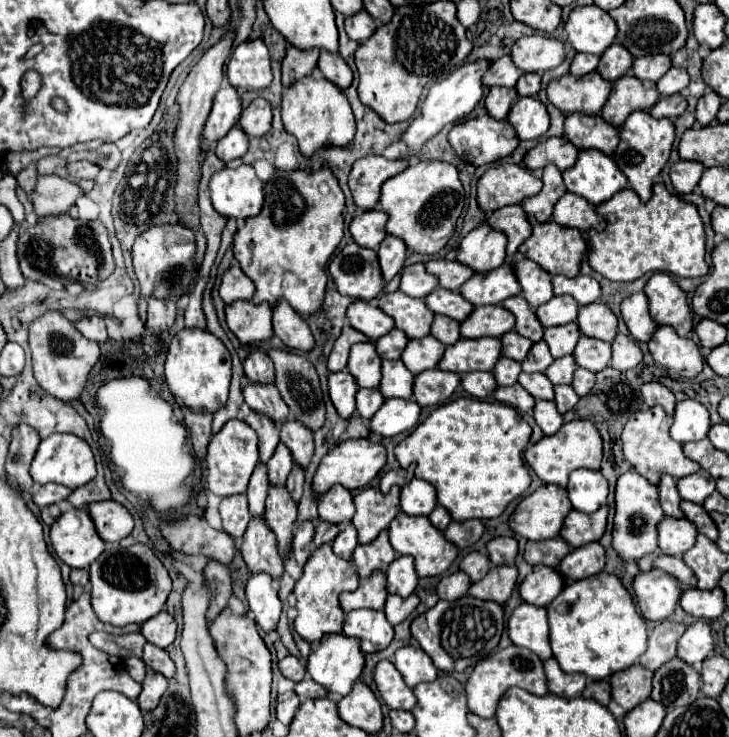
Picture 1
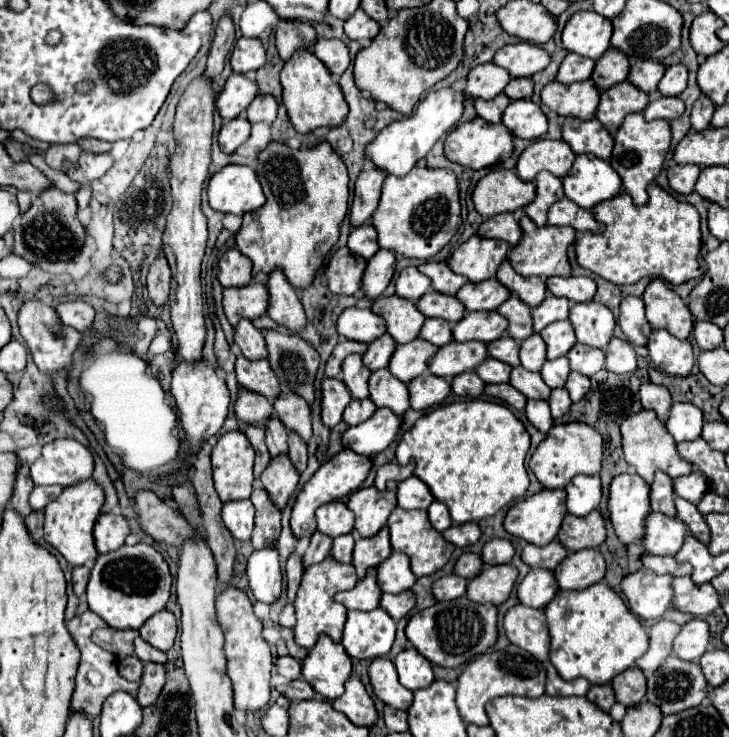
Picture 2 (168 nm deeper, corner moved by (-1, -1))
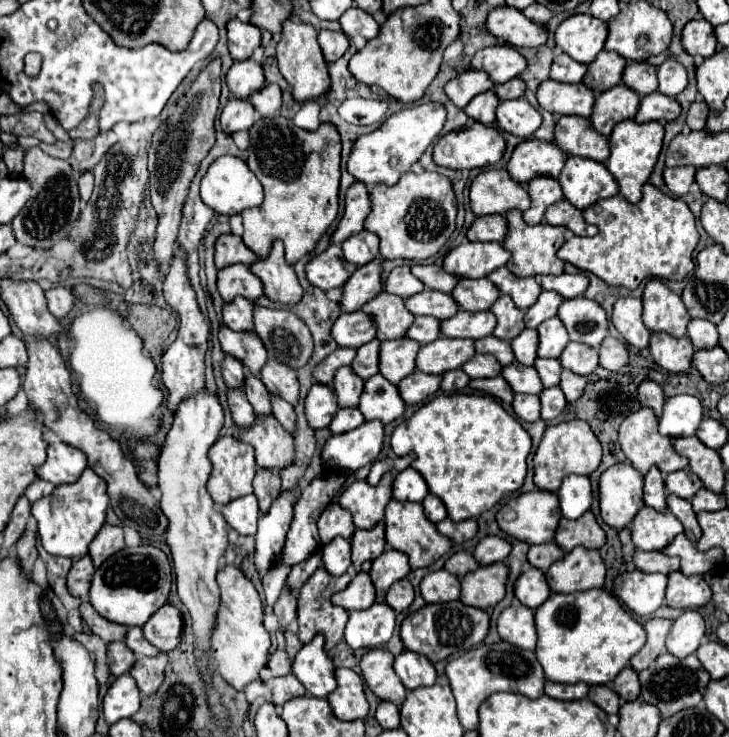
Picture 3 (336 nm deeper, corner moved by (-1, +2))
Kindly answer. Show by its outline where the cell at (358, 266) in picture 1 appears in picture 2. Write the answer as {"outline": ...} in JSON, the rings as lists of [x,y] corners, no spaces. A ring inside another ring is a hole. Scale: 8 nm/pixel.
{"outline":[[[338,248],[330,256],[330,262],[324,270],[330,292],[342,296],[354,296],[354,292],[360,290],[364,268],[366,268],[364,258],[354,256],[348,248]]]}

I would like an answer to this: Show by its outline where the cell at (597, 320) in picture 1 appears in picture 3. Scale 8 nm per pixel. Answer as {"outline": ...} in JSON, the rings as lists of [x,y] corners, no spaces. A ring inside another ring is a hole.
{"outline":[[[586,297],[566,299],[558,309],[558,317],[566,327],[570,341],[600,347],[608,335],[606,311],[596,301],[590,301]]]}

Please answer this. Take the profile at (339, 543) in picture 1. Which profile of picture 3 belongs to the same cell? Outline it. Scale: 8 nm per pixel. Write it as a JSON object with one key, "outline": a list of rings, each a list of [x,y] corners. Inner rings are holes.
{"outline":[[[336,537],[328,545],[322,545],[322,561],[328,573],[342,575],[350,565],[350,541]]]}

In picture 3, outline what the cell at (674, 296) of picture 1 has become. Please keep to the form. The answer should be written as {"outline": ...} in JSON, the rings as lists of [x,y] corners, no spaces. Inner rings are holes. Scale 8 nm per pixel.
{"outline":[[[650,279],[646,283],[642,303],[644,303],[642,319],[650,331],[664,331],[674,337],[686,335],[690,315],[680,295],[670,291],[660,279]]]}

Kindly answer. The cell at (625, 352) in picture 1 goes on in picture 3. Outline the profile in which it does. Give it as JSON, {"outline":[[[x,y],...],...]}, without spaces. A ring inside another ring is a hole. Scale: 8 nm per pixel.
{"outline":[[[606,337],[600,345],[600,365],[608,371],[620,371],[628,363],[630,363],[630,355],[626,345],[614,337]]]}

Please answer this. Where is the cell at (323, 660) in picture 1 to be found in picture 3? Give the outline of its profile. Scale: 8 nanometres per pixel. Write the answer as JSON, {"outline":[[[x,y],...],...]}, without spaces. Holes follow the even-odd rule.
{"outline":[[[316,635],[308,645],[304,645],[292,665],[292,673],[314,697],[328,697],[336,689],[334,663],[324,651],[324,637]]]}

